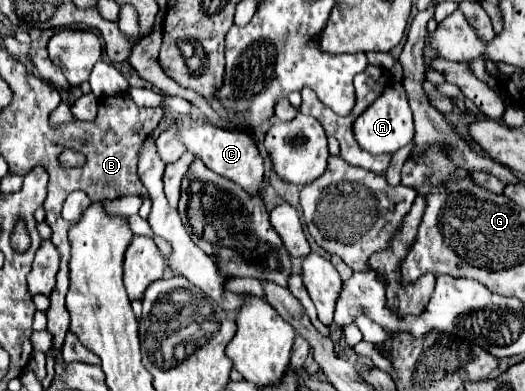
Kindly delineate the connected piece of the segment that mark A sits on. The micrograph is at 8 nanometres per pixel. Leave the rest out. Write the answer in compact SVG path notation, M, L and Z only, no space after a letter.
M390 83L382 91L382 95L352 123L352 133L354 133L354 139L360 143L360 147L370 155L386 155L386 153L392 155L398 149L406 147L410 141L414 141L414 135L416 135L414 119L402 85Z

